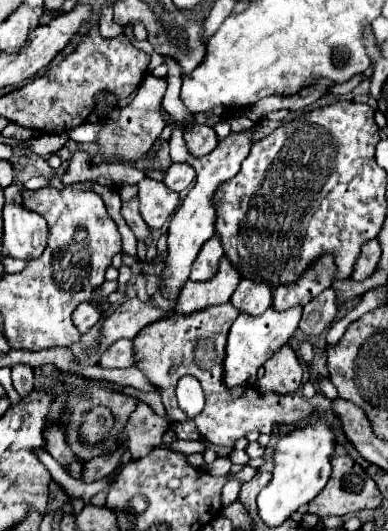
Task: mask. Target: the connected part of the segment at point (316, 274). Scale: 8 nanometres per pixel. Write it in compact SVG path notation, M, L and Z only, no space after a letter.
M322 256L322 260L314 262L310 270L290 286L274 288L274 302L272 308L282 312L292 306L304 306L312 298L316 298L322 290L330 288L334 282L334 258Z

